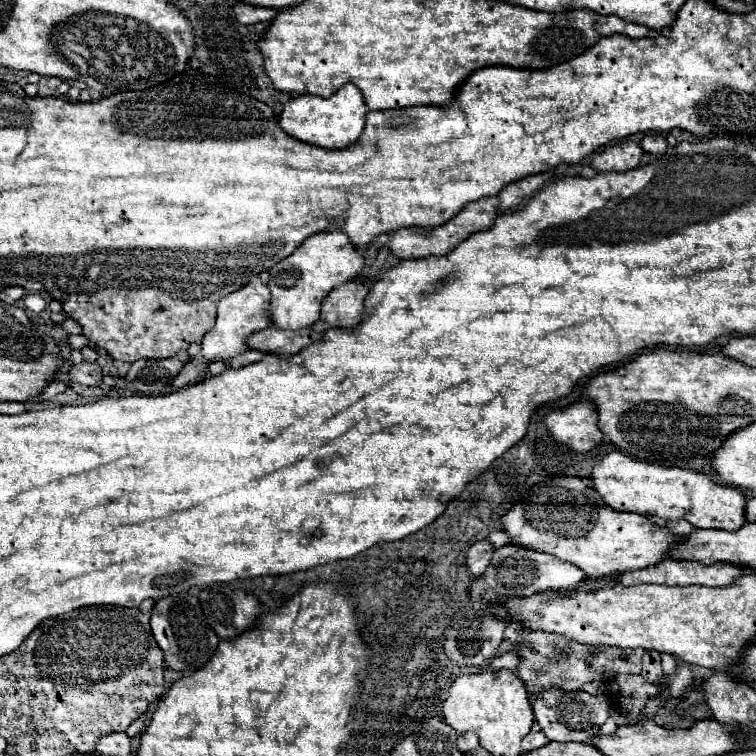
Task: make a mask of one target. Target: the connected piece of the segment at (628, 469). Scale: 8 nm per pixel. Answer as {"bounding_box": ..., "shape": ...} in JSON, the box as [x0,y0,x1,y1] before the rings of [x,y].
{"bounding_box":[592,450,746,532],"shape":[[[618,450],[606,454],[604,460],[594,466],[592,482],[594,490],[604,498],[604,502],[620,512],[660,516],[664,520],[684,518],[694,528],[718,528],[730,532],[738,530],[746,522],[746,498],[742,490],[718,484],[700,472],[638,462]]]}

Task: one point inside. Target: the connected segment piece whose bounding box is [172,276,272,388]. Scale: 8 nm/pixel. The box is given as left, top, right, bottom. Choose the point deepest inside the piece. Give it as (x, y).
(239, 314)

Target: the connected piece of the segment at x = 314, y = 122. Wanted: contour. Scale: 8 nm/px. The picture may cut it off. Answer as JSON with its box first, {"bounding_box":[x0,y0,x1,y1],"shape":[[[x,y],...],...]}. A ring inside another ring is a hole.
{"bounding_box":[278,84,368,150],"shape":[[[344,84],[330,98],[306,94],[306,96],[296,96],[296,98],[288,100],[282,106],[282,112],[278,116],[278,124],[292,138],[298,138],[306,144],[314,144],[314,146],[332,150],[332,148],[348,148],[360,138],[360,134],[364,130],[366,114],[368,114],[368,108],[364,106],[362,94],[352,84]]]}

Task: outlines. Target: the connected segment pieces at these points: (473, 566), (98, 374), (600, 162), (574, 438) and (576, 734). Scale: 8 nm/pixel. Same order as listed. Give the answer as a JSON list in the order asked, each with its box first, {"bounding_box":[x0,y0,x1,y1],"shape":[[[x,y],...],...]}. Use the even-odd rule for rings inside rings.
[{"bounding_box":[466,540,494,576],"shape":[[[480,540],[480,542],[472,544],[468,550],[468,556],[466,556],[468,572],[472,576],[482,576],[490,564],[492,552],[494,552],[494,546],[488,540]]]},{"bounding_box":[70,362,104,386],"shape":[[[80,362],[70,370],[70,382],[86,384],[86,386],[100,386],[104,370],[96,362]]]},{"bounding_box":[592,140,642,172],"shape":[[[622,140],[618,144],[606,146],[602,152],[598,152],[592,160],[592,168],[596,172],[628,172],[636,168],[642,160],[642,148],[636,142]]]},{"bounding_box":[546,402,602,452],"shape":[[[592,402],[570,404],[546,416],[546,428],[552,436],[574,452],[590,452],[602,442],[598,428],[598,410]]]},{"bounding_box":[532,690,610,742],"shape":[[[548,690],[540,694],[538,700],[532,704],[534,718],[540,724],[542,732],[546,734],[548,740],[554,742],[588,742],[592,736],[598,734],[600,726],[606,722],[610,716],[610,702],[606,700],[604,694],[592,696],[582,690],[576,692],[564,692],[564,690]]]}]

